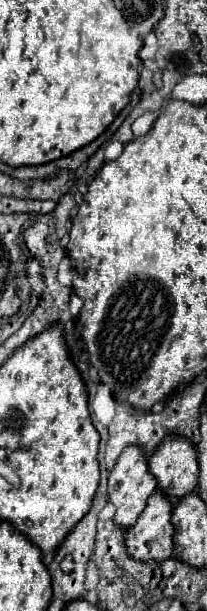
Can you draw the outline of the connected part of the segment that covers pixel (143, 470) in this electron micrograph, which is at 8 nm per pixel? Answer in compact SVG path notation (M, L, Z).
M137 446L125 448L109 472L109 502L117 508L113 522L125 530L133 526L155 490L157 482L149 474L145 454L141 454Z

